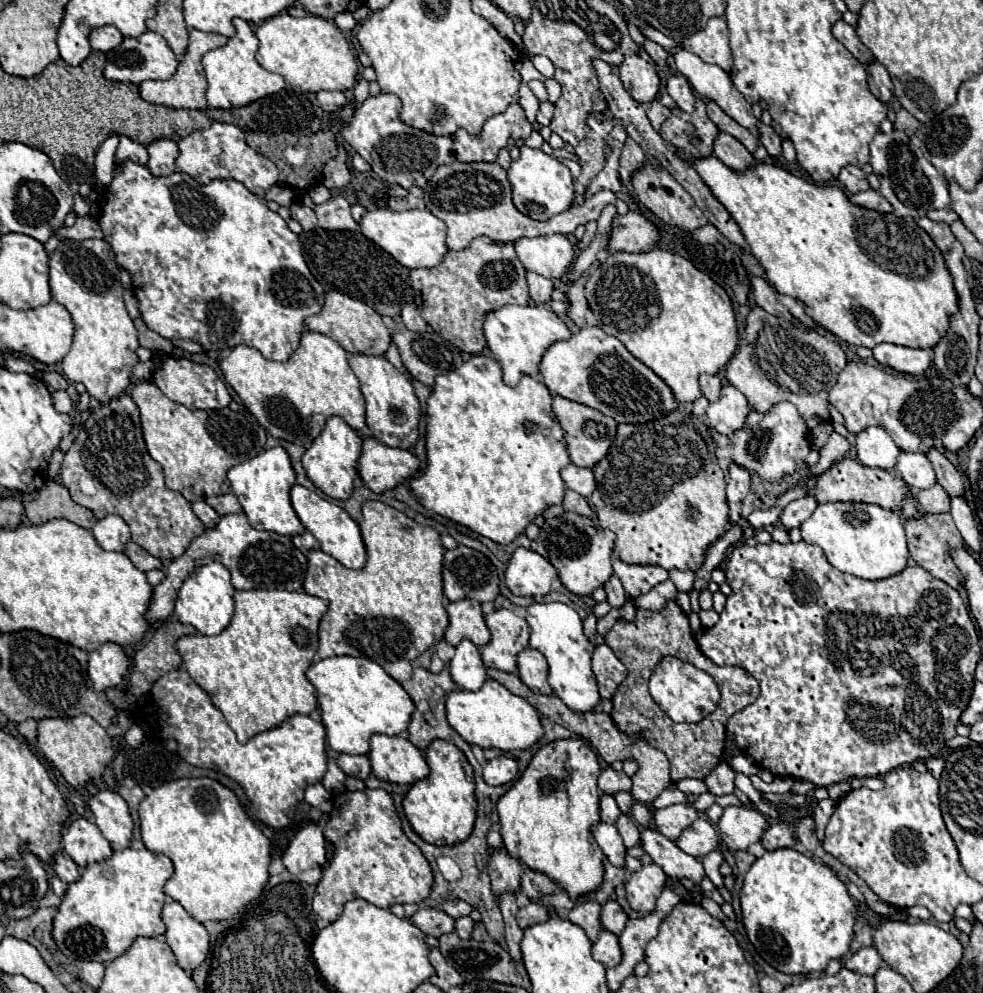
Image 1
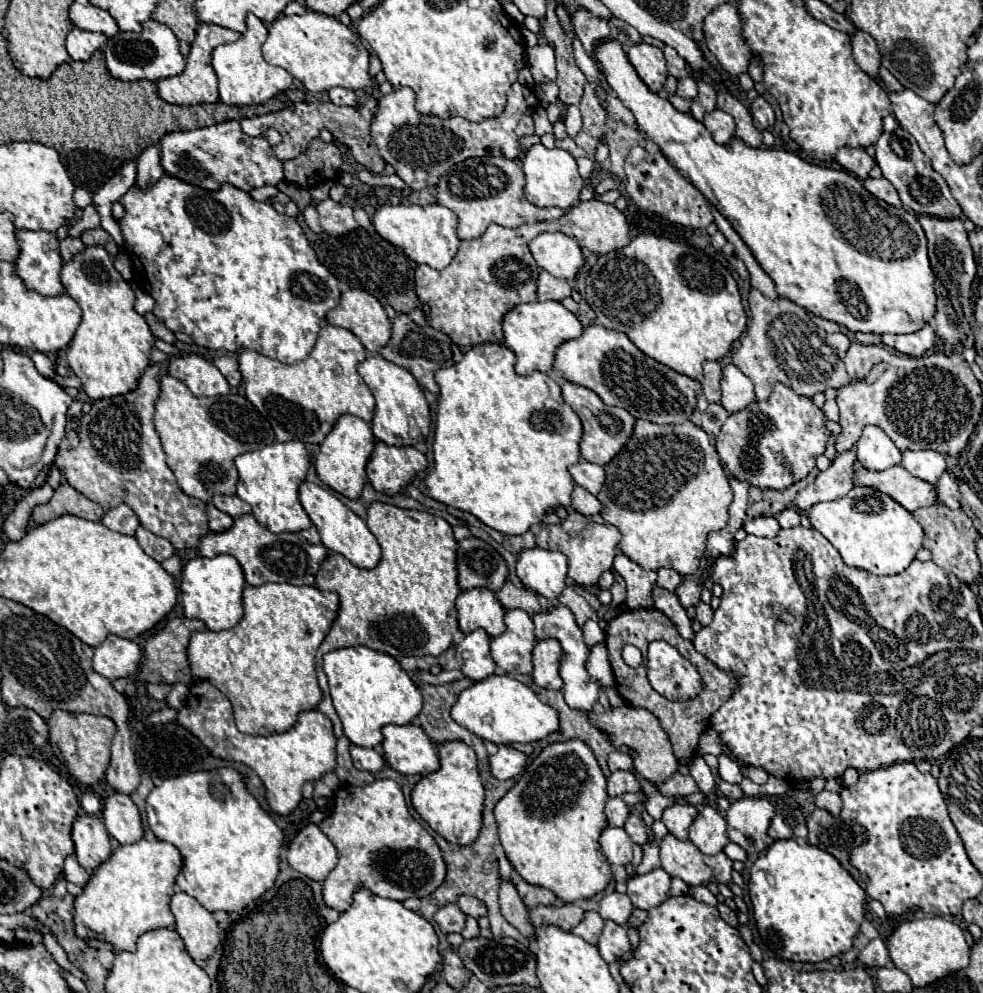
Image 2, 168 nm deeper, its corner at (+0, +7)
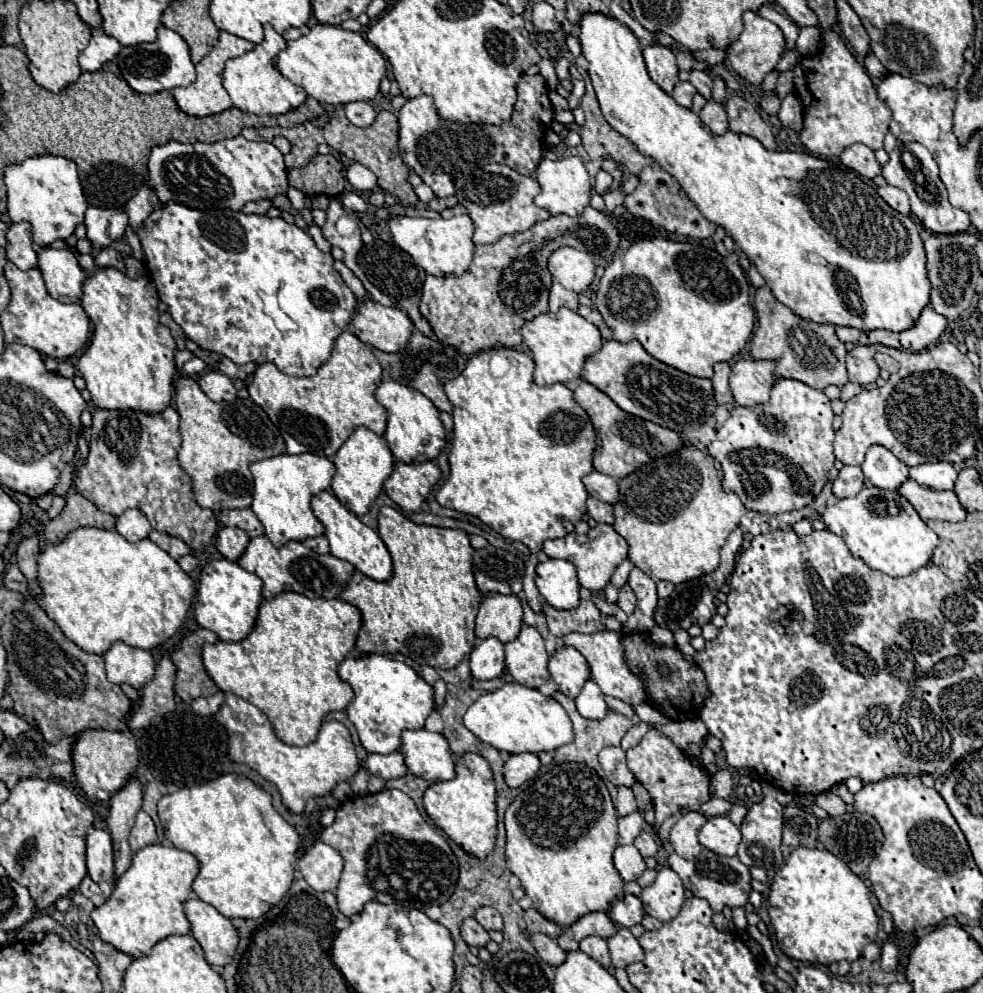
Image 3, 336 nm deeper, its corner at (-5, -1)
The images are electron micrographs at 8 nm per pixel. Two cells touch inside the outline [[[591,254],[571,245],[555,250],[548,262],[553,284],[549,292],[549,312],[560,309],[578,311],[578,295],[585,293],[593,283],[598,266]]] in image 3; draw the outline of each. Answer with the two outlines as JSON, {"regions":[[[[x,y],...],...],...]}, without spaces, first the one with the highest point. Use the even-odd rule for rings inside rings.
{"regions":[[[[571,245],[555,250],[548,262],[553,281],[576,294],[585,293],[593,283],[598,266],[591,254]]],[[[553,281],[549,292],[549,312],[558,312],[560,309],[578,311],[578,295],[564,288],[559,282]]]]}

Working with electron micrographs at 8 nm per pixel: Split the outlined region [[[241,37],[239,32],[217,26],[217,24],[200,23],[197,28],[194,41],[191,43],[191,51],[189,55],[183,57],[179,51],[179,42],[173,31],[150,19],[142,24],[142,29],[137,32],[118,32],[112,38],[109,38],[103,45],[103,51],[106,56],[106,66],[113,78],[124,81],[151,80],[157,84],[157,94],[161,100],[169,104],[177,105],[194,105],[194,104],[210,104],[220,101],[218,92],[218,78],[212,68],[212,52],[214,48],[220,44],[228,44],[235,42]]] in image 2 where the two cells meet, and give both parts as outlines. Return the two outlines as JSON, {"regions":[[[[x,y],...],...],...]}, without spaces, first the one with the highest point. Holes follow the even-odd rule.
{"regions":[[[[153,19],[142,24],[140,31],[119,31],[104,43],[103,51],[109,73],[119,80],[151,80],[157,83],[163,78],[178,76],[185,69],[186,57],[179,51],[177,37],[168,26]]],[[[200,23],[197,28],[194,41],[191,43],[191,51],[186,56],[185,69],[178,76],[171,76],[157,81],[157,94],[161,100],[169,104],[194,105],[210,104],[220,101],[218,92],[218,78],[212,68],[212,52],[220,44],[235,42],[241,37],[239,32],[217,26],[217,24]]]]}

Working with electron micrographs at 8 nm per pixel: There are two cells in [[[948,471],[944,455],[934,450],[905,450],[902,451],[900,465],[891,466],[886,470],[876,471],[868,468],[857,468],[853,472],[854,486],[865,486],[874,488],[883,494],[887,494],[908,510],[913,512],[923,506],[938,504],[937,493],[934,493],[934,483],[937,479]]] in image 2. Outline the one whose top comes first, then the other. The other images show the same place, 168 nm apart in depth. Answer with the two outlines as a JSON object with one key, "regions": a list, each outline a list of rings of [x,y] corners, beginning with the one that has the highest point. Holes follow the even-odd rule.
{"regions":[[[[934,450],[902,451],[901,466],[912,476],[921,478],[929,484],[937,483],[937,479],[948,471],[944,455]]],[[[901,465],[891,466],[881,471],[857,468],[854,469],[853,480],[854,486],[874,488],[887,494],[909,512],[923,506],[938,504],[934,484],[912,476]]]]}

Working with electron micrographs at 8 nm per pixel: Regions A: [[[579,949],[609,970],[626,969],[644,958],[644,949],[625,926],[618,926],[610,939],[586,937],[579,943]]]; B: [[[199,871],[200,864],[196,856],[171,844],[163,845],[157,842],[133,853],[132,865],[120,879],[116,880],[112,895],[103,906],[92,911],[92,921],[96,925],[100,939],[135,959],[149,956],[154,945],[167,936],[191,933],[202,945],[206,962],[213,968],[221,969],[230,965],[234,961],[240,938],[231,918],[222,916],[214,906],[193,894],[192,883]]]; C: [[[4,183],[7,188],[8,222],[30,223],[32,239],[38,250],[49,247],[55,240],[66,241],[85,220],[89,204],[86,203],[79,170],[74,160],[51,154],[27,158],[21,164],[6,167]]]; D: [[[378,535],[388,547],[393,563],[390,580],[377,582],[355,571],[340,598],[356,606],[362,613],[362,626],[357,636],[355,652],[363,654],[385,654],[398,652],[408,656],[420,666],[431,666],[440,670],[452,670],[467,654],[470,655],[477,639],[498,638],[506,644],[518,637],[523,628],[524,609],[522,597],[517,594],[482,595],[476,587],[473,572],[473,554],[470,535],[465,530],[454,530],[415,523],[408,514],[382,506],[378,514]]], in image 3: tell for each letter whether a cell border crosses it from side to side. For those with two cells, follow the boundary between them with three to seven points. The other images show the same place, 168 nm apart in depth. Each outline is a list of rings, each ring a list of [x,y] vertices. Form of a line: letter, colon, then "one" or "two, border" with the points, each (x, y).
A: two, border (607, 939), (606, 944), (613, 969)
B: two, border (192, 893), (184, 902), (184, 913), (189, 921), (191, 932)
C: one
D: two, border (483, 595), (474, 621), (474, 634), (477, 638)

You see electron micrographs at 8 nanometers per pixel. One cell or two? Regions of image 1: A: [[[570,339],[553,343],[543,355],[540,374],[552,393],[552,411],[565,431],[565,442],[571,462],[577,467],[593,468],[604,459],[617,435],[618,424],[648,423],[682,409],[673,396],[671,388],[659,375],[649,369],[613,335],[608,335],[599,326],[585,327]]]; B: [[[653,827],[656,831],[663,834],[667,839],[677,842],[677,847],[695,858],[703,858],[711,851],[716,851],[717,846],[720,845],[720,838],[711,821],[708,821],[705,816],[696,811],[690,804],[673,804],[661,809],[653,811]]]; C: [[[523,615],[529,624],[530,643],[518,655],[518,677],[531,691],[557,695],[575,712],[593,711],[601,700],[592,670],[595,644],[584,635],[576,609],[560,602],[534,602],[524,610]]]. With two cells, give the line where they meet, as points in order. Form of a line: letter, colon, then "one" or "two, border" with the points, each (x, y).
A: two, border (552, 394), (560, 394), (571, 400), (587, 404), (611, 416), (618, 423)
B: two, border (701, 815), (679, 835), (677, 841)
C: two, border (529, 646), (536, 648), (545, 657), (548, 665), (547, 681), (554, 693)

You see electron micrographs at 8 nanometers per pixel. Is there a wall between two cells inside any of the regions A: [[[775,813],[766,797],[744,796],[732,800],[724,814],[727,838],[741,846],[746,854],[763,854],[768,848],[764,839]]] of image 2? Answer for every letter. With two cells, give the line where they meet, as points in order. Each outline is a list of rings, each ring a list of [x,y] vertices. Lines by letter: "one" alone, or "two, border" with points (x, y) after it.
A: one

